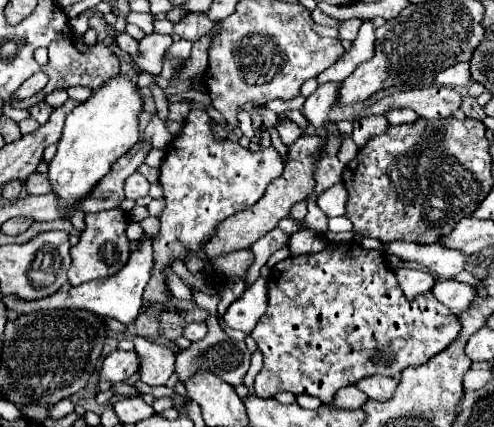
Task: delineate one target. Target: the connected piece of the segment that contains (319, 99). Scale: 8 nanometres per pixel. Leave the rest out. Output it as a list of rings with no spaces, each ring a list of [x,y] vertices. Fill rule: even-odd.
[[[328,81],[324,85],[318,85],[318,89],[306,99],[302,113],[310,121],[312,127],[324,127],[330,109],[340,97],[340,81]]]

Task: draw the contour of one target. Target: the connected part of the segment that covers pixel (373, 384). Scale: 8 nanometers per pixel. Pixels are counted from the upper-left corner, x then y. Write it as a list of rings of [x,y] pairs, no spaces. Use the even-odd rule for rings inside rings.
[[[364,377],[360,383],[356,383],[358,389],[362,389],[370,399],[380,399],[380,403],[384,403],[384,399],[392,397],[392,391],[396,389],[396,381],[392,377]]]

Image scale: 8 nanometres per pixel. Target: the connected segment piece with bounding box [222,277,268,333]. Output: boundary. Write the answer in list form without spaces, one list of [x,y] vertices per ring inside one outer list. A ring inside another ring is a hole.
[[[258,277],[252,287],[248,287],[248,291],[244,291],[244,295],[240,299],[236,299],[228,311],[224,313],[224,323],[232,329],[240,329],[244,333],[250,333],[258,319],[264,315],[268,297],[266,297],[266,279]]]

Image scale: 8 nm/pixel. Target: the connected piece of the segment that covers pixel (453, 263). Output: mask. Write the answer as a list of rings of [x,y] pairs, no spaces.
[[[396,241],[396,243],[384,243],[384,249],[386,255],[396,255],[406,261],[418,261],[420,265],[428,267],[442,279],[454,279],[470,265],[470,255],[440,245],[418,245],[408,241]]]

